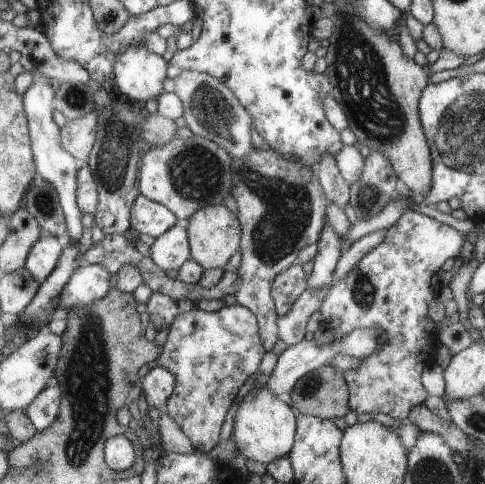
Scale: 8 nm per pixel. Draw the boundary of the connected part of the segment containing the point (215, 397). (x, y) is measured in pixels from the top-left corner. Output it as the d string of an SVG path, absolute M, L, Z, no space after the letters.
M242 305L223 306L219 311L206 312L194 308L176 315L169 328L166 343L156 358L159 366L172 371L176 376L175 392L167 400L164 410L178 424L182 432L190 439L196 451L208 454L220 440L220 426L224 424L224 416L236 398L236 392L242 388L238 382L246 382L250 374L258 370L258 364L264 356L264 347L258 334L259 322L255 313Z

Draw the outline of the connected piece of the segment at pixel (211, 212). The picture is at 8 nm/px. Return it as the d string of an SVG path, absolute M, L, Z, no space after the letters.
M222 204L200 208L188 221L191 259L200 264L204 270L224 268L239 251L239 244L242 242L242 222L239 217Z

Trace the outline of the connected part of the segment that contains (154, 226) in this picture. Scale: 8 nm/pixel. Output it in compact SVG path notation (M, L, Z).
M140 195L132 207L132 228L139 234L158 238L176 224L177 216L163 204Z

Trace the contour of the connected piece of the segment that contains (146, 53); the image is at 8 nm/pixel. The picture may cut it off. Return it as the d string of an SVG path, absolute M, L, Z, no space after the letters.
M145 45L130 47L116 61L115 80L122 93L132 100L148 102L164 92L162 83L167 76L167 62Z

